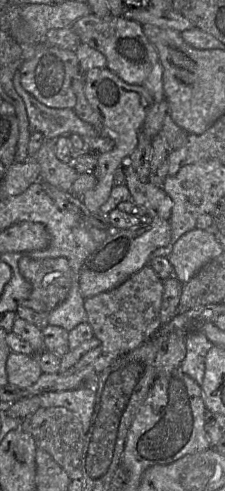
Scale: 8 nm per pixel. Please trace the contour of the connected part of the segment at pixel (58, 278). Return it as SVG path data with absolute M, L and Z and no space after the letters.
M23 256L19 262L20 274L31 284L32 290L28 299L19 302L17 317L34 324L39 329L45 328L52 309L61 304L67 297L72 285L72 269L64 257L33 259Z

